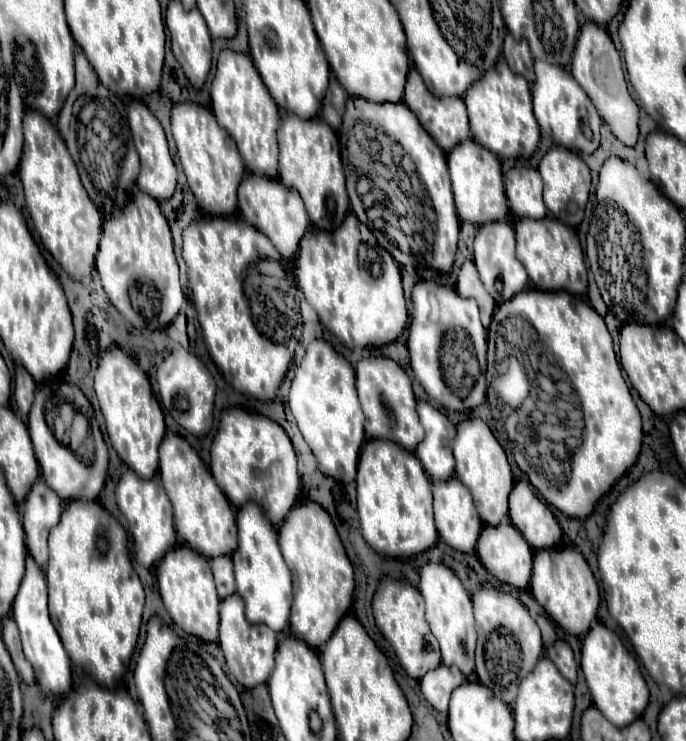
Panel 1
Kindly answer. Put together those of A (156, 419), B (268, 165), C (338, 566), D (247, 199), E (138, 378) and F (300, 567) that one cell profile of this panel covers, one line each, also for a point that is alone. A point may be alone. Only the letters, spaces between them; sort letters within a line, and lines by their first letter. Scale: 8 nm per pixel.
A E
B
C F
D

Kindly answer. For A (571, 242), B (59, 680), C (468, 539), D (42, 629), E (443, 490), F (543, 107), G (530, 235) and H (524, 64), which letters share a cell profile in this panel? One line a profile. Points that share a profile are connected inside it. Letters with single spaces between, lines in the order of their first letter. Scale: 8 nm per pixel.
A G
B D
C E
F
H

